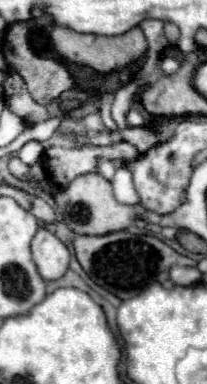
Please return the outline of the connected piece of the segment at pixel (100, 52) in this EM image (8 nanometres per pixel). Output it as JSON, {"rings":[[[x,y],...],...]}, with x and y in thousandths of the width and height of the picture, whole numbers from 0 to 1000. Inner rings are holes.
{"rings":[[[261,68],[242,83],[242,104],[271,125],[271,135],[357,167],[386,172],[425,172],[483,193],[522,193],[541,182],[589,182],[609,177],[628,161],[657,161],[667,151],[686,151],[715,130],[705,115],[705,94],[696,83],[657,68],[628,83],[589,89],[589,94],[454,94],[454,89],[386,89],[386,83],[338,83],[329,73],[280,73]]]}

